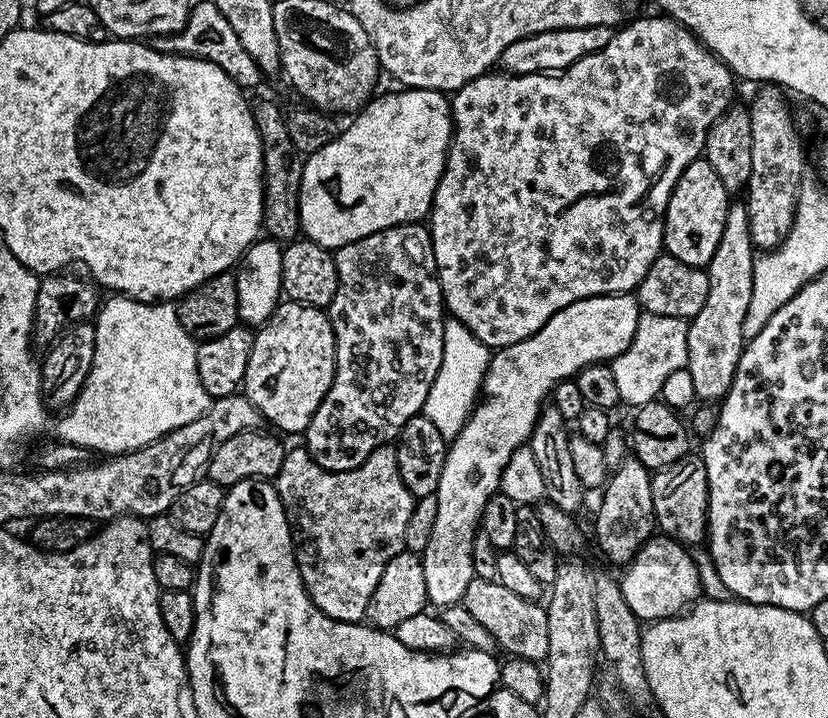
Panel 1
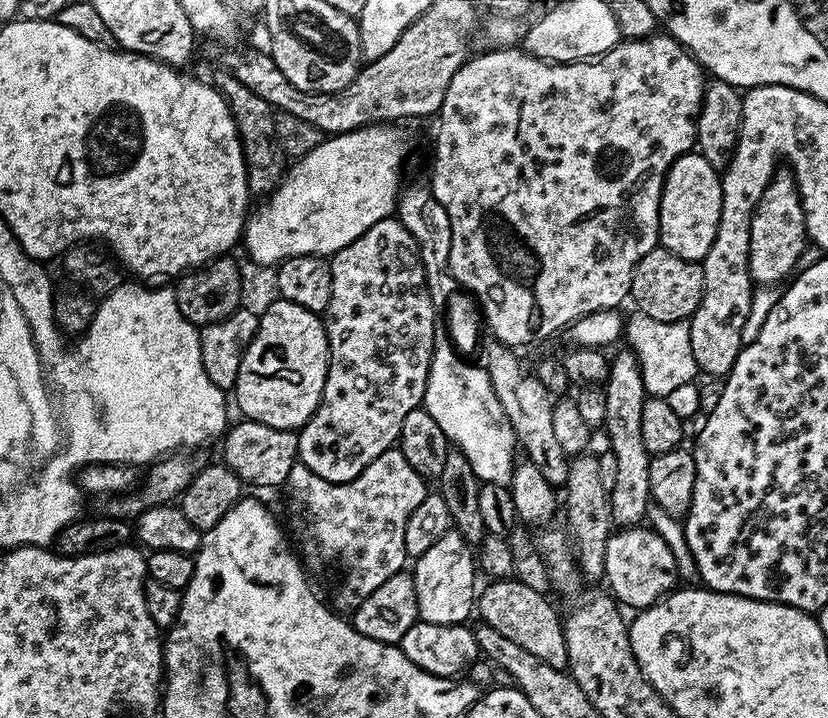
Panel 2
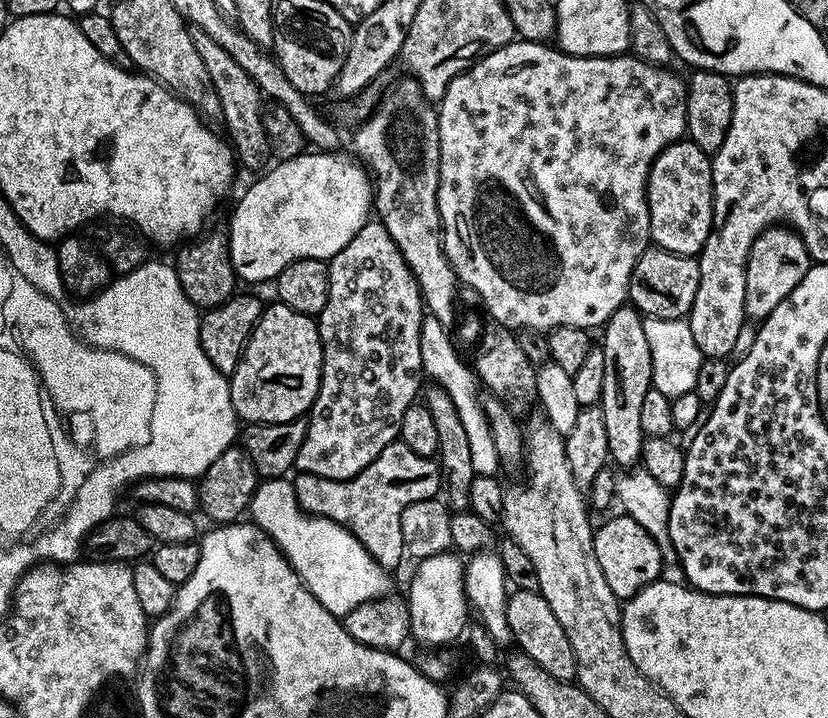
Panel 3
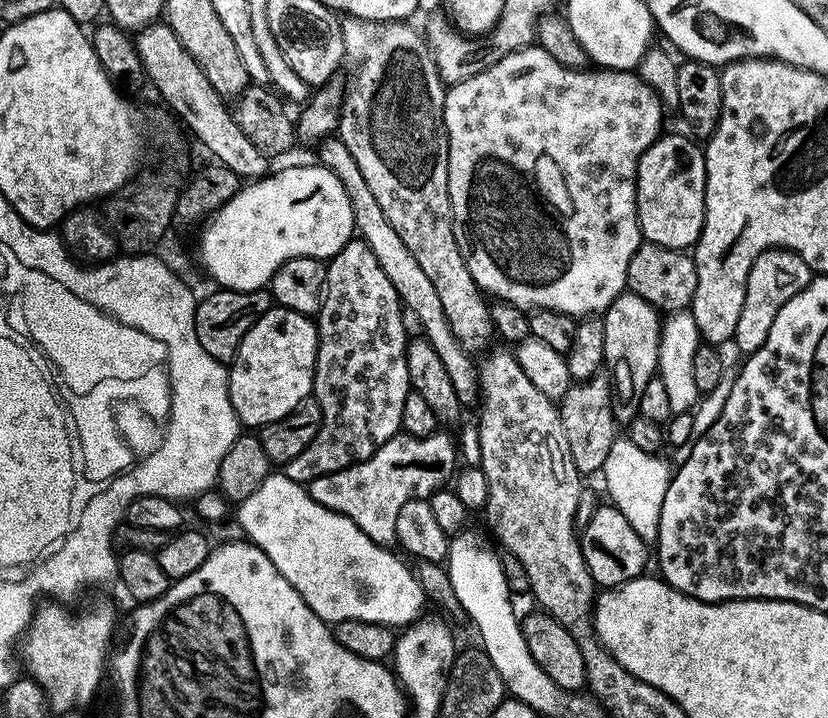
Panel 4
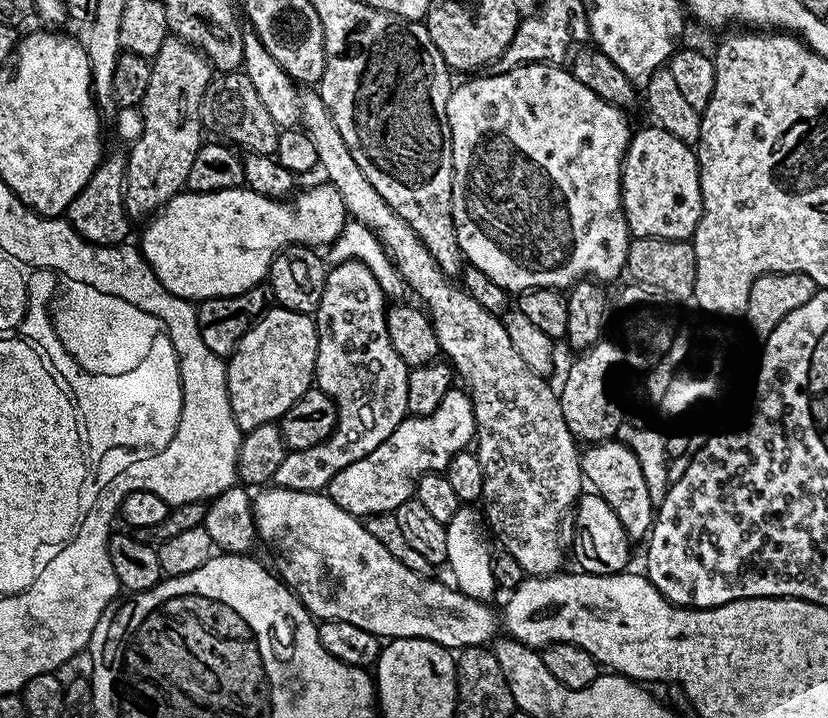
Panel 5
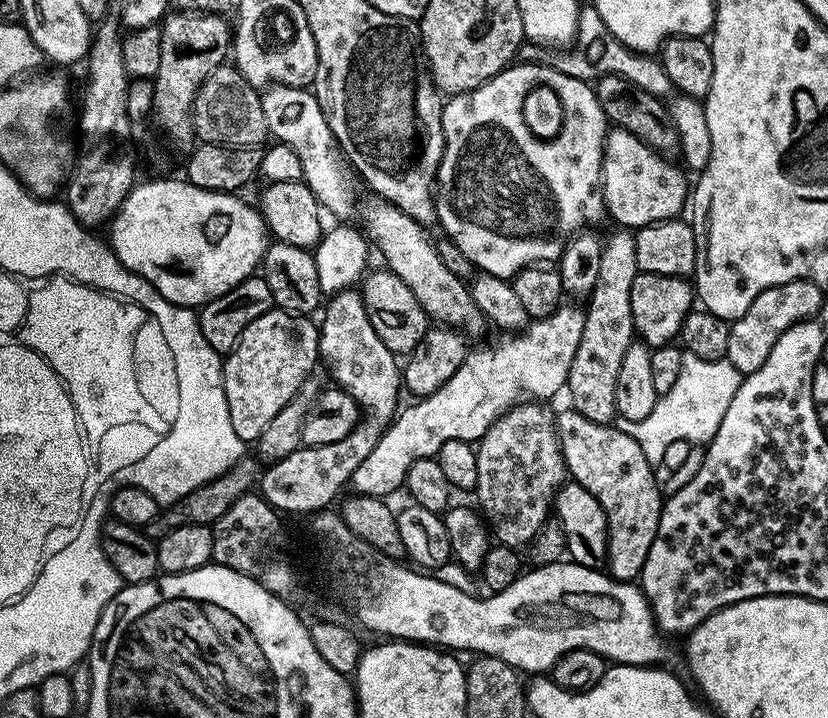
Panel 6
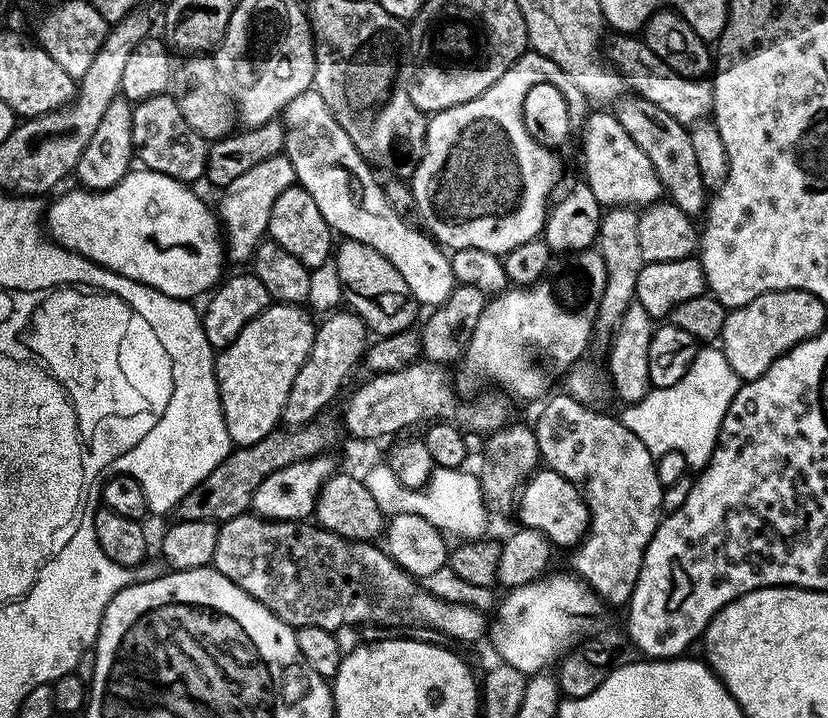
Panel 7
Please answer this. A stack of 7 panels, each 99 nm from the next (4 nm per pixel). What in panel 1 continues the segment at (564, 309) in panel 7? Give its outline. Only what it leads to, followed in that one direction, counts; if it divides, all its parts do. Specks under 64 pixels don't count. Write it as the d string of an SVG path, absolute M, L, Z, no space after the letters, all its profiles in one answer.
M391 443L380 445L364 464L345 472L331 472L318 466L307 447L289 447L274 483L294 529L296 565L313 608L323 616L347 624L361 623L367 617L370 594L374 594L374 586L378 586L378 578L382 578L386 562L390 562L394 554L405 551L406 522L410 522L410 514L416 505L416 500L399 474L395 447Z

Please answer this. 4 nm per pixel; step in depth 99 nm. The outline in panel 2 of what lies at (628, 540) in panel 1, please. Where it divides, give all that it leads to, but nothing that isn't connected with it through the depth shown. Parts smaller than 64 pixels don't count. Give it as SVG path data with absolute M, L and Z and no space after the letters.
M623 350L611 357L608 378L603 385L606 394L606 418L603 431L608 431L607 447L618 458L618 475L610 494L612 523L616 526L636 526L647 517L652 495L650 494L650 454L642 442L642 406L646 399L642 370L631 351Z

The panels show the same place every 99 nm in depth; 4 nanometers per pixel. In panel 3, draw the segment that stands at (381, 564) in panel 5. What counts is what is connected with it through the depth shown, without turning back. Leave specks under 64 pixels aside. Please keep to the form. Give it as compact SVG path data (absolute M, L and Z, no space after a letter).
M264 478L256 485L256 493L252 495L252 501L248 503L251 523L268 533L268 537L280 547L280 552L290 562L290 566L302 578L302 582L330 610L330 614L343 617L350 614L358 606L362 606L371 600L377 600L389 595L393 591L392 580L389 569L372 557L354 538L350 530L346 530L341 524L335 524L333 520L327 520L321 516L310 516L300 509L300 504L296 501L296 495L292 489L292 480L288 478Z

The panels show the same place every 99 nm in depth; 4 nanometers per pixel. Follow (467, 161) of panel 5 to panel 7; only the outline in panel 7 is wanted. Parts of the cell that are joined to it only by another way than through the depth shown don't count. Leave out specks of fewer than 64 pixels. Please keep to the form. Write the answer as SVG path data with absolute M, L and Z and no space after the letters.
M531 50L518 57L512 63L512 68L506 70L506 74L502 74L502 78L498 78L498 82L494 82L490 90L478 94L478 98L431 113L424 153L412 170L410 185L423 231L445 249L486 250L503 258L507 252L514 250L514 246L522 246L522 242L530 242L543 233L550 197L561 183L562 175L560 176L560 160L556 157L559 155L530 138L530 130L526 130L524 103L526 94L530 94L530 86L535 84L558 86L558 90L562 90L566 98L572 121L583 122L588 119L590 104L582 90L578 90L570 76L554 61L541 52Z

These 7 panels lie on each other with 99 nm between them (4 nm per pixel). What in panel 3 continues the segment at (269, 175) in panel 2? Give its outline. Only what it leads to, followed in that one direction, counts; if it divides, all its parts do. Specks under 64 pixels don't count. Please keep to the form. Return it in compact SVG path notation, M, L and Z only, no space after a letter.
M199 30L193 31L192 41L194 50L198 50L198 55L206 66L206 74L210 74L210 82L218 94L219 119L224 120L224 128L228 131L226 136L237 161L243 167L245 164L248 168L263 169L269 163L270 149L264 125L266 104L260 88L254 82L254 78L250 78L250 74L246 74L246 70L242 70L242 66L238 66L238 62L234 62L234 58L218 42L214 42L214 38L210 38L210 34Z

